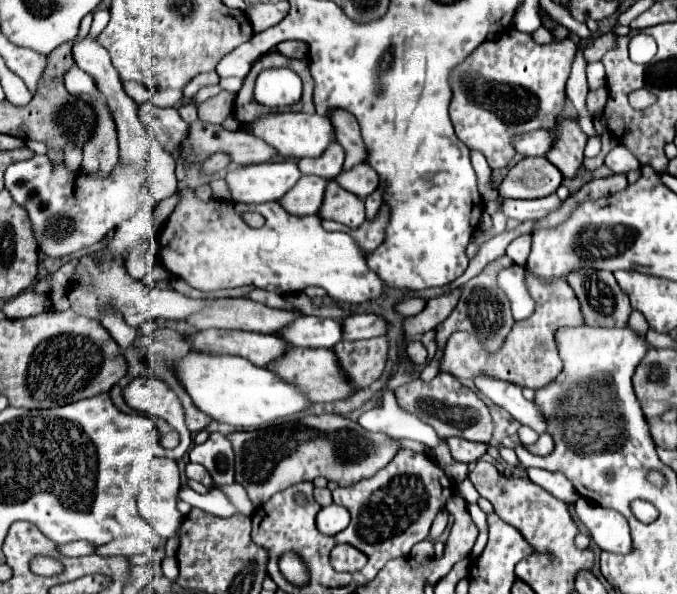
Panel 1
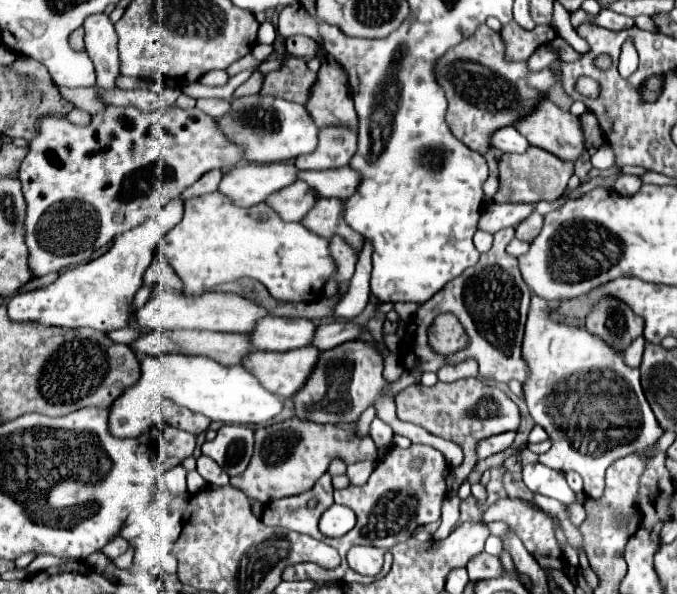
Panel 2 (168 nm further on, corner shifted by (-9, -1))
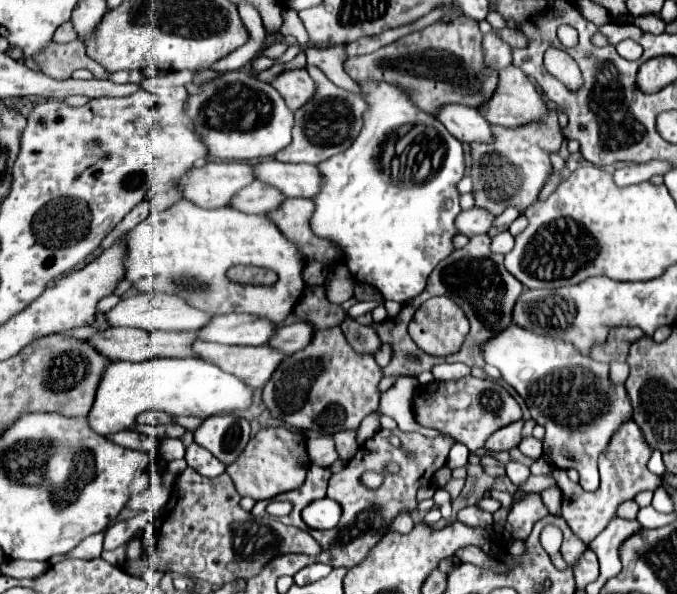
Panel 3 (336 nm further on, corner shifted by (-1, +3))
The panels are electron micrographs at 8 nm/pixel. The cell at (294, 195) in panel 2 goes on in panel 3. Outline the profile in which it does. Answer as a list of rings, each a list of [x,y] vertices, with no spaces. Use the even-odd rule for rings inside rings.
[[[253,181],[249,183],[249,187],[243,187],[241,191],[237,191],[237,195],[233,197],[233,203],[229,205],[237,211],[267,215],[269,211],[277,209],[283,203],[283,199],[285,197],[277,189],[263,185],[259,181]]]

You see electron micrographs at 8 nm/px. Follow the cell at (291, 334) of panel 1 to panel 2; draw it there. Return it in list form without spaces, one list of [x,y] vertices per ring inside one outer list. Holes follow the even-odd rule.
[[[265,317],[257,323],[251,335],[253,349],[261,351],[291,351],[311,345],[317,323],[299,317]]]

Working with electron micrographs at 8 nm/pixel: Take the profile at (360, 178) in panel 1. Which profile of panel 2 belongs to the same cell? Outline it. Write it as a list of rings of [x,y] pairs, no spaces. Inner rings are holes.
[[[339,167],[329,171],[301,171],[299,179],[307,181],[319,197],[337,199],[349,199],[349,195],[353,195],[361,183],[359,171],[353,171],[351,167]]]

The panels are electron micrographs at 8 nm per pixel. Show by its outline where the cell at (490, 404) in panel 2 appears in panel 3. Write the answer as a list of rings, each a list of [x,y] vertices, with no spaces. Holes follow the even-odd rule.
[[[473,375],[459,381],[433,381],[429,385],[417,387],[413,395],[413,413],[419,425],[441,429],[463,445],[479,447],[483,447],[485,439],[489,439],[489,435],[493,435],[497,429],[523,417],[519,403],[499,383],[491,379],[477,379]]]

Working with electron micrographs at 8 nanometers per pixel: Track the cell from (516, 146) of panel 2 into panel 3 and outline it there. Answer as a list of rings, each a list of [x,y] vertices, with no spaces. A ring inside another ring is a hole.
[[[451,103],[451,107],[441,107],[437,111],[437,119],[451,131],[453,137],[457,137],[461,143],[491,143],[491,125],[481,119],[479,111],[473,111],[473,107],[461,107]]]

